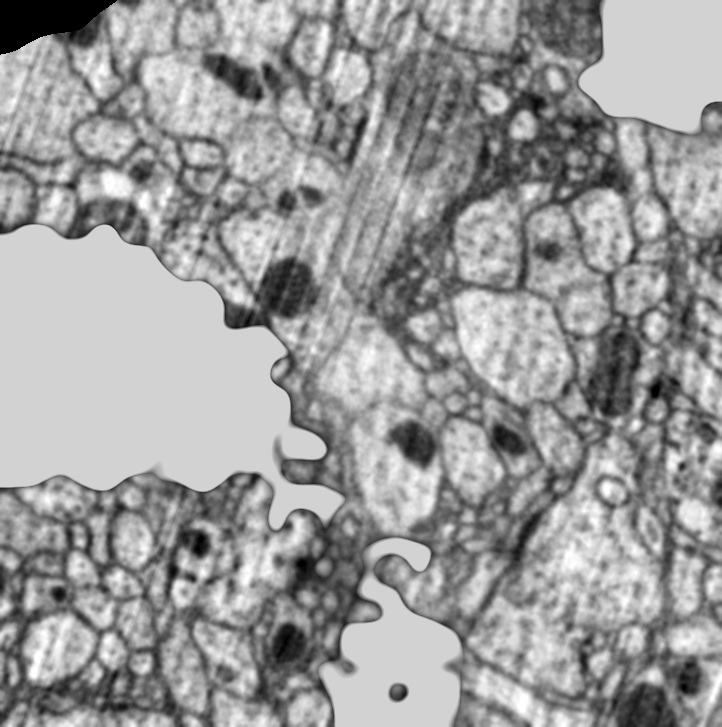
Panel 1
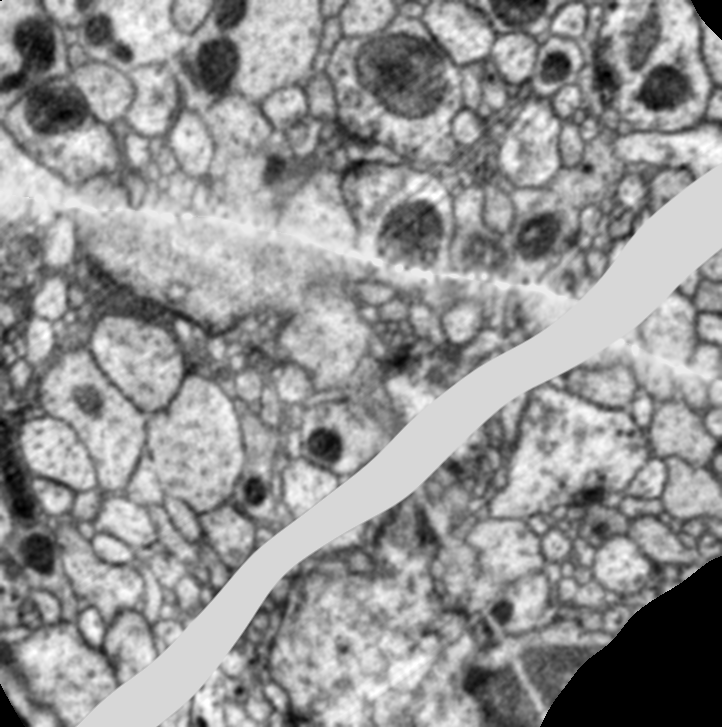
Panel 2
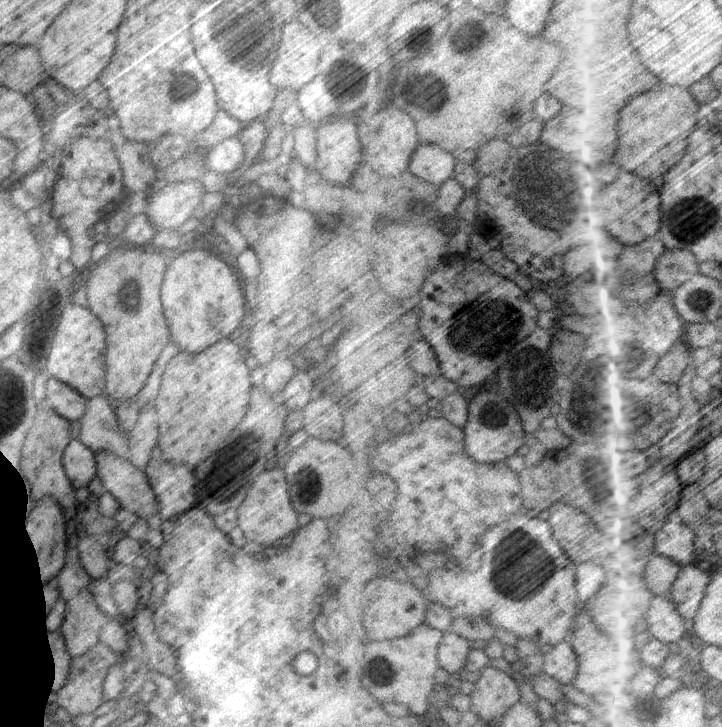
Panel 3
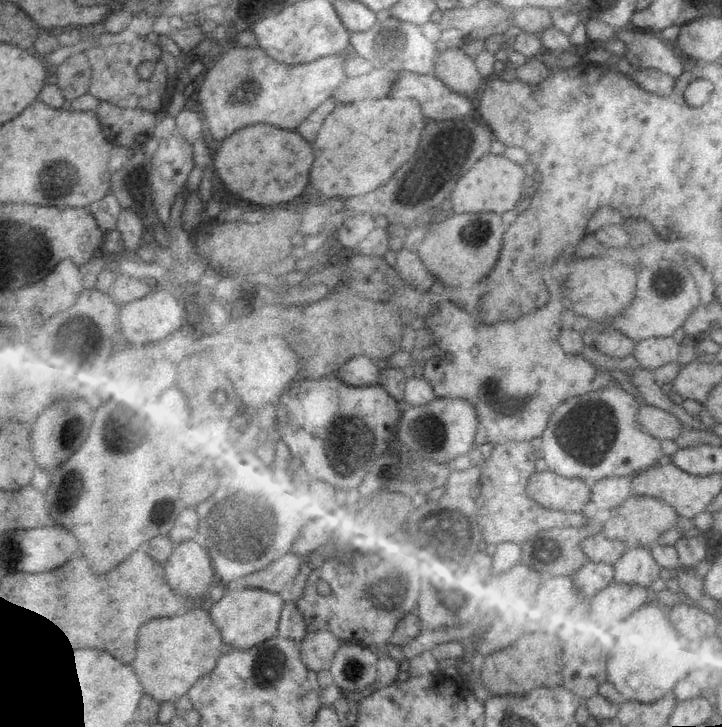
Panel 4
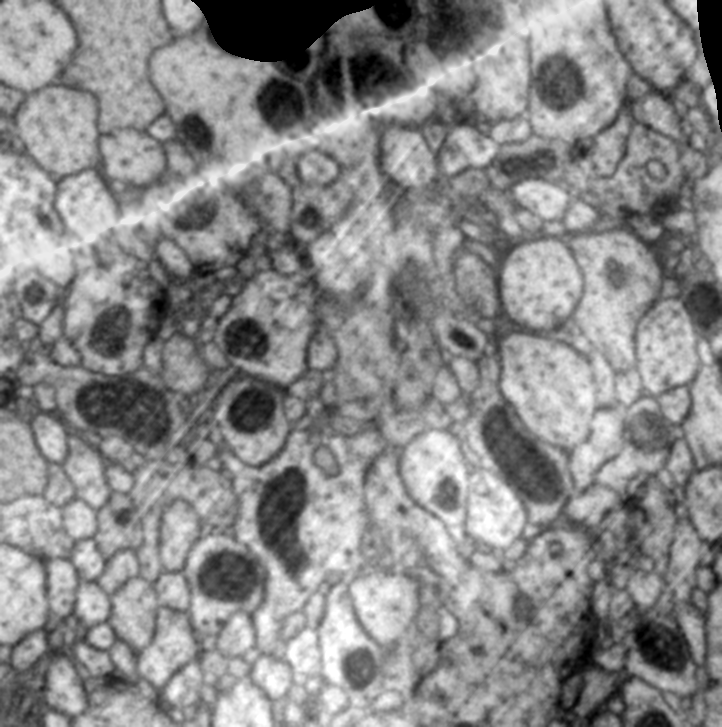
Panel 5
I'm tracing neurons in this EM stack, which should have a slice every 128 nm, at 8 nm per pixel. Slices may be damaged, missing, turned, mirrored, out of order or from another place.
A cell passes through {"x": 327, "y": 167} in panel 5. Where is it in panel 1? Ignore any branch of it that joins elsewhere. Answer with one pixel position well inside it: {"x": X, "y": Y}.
{"x": 202, "y": 154}

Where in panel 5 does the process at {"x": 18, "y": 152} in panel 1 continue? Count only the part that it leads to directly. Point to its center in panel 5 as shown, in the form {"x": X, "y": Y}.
{"x": 117, "y": 8}

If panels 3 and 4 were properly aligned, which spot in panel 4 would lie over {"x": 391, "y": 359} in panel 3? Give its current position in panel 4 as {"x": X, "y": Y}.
{"x": 363, "y": 340}

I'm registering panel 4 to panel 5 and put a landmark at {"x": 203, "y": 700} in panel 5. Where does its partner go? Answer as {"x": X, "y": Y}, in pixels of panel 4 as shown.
{"x": 712, "y": 448}

